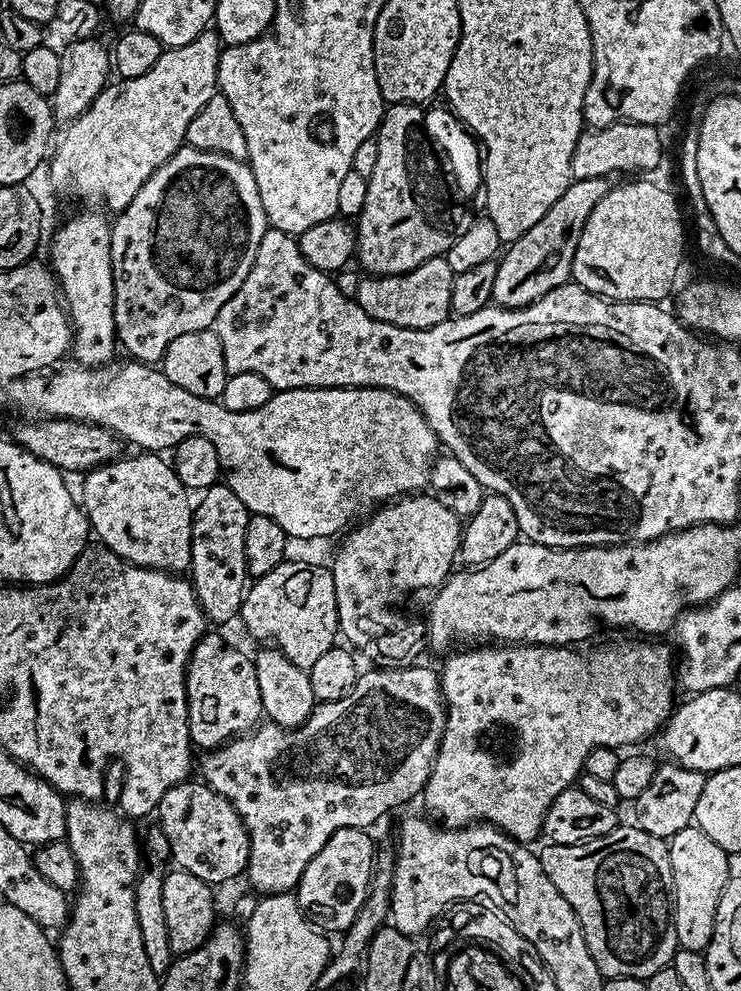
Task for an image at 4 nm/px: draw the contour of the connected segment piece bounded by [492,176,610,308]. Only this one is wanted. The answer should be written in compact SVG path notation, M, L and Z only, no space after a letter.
M606 176L573 180L572 185L566 190L566 194L562 194L562 198L558 198L558 202L554 202L554 206L550 206L550 210L546 210L546 214L542 214L540 221L534 222L534 226L530 226L530 230L526 230L526 234L522 234L522 238L513 240L507 245L506 251L499 257L496 265L494 286L492 287L492 300L499 307L525 308L527 304L532 304L538 298L542 298L550 290L572 280L572 263L574 262L574 250L578 250L578 238L582 238L586 218L590 218L590 214L594 214L594 206L598 206L598 202L602 202L602 198L606 198L609 187L610 180Z

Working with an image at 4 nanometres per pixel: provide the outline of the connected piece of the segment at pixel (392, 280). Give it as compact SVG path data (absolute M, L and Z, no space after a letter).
M444 256L430 258L414 270L397 276L368 274L361 279L355 302L366 315L378 322L386 322L399 328L433 328L449 319L453 275Z

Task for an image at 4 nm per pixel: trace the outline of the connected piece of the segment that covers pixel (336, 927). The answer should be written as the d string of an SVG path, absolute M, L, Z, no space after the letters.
M343 828L330 834L326 846L310 858L310 866L296 883L294 895L304 917L325 934L347 932L368 897L374 875L374 847L368 835L363 828Z

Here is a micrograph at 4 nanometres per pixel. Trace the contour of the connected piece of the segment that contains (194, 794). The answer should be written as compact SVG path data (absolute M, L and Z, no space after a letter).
M187 780L166 790L156 811L158 826L166 834L169 857L181 871L207 884L219 886L247 869L248 832L228 799L203 781Z

